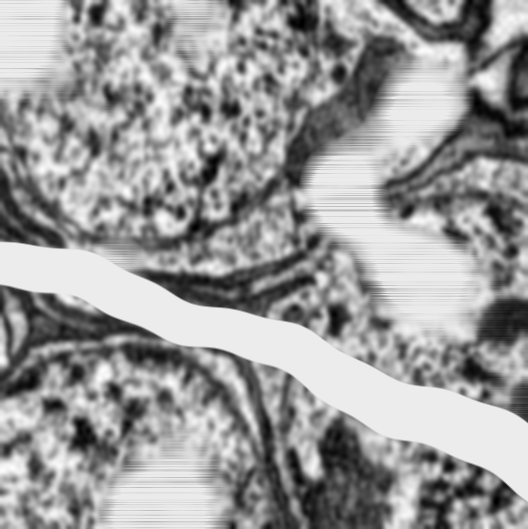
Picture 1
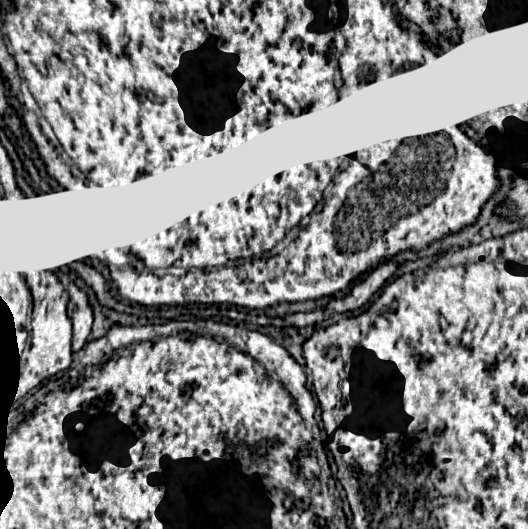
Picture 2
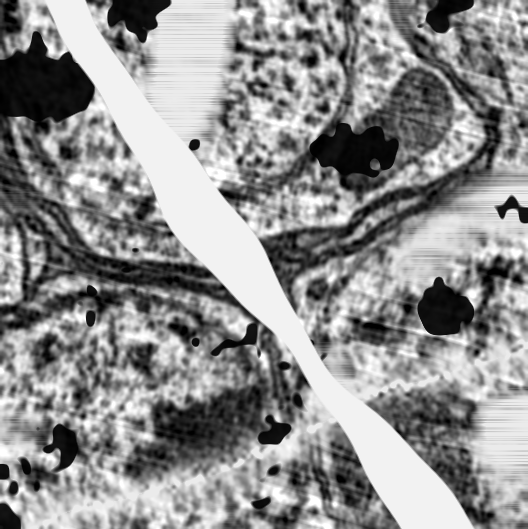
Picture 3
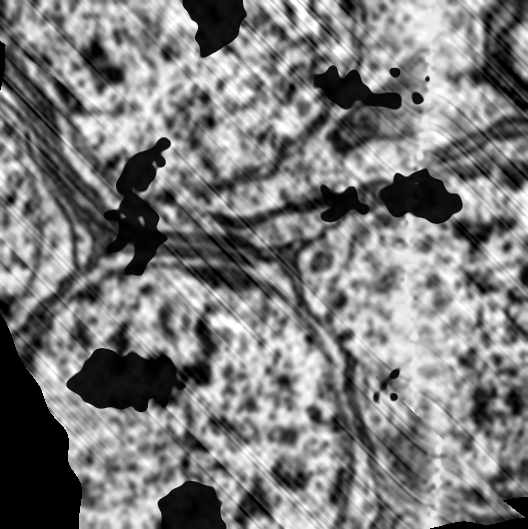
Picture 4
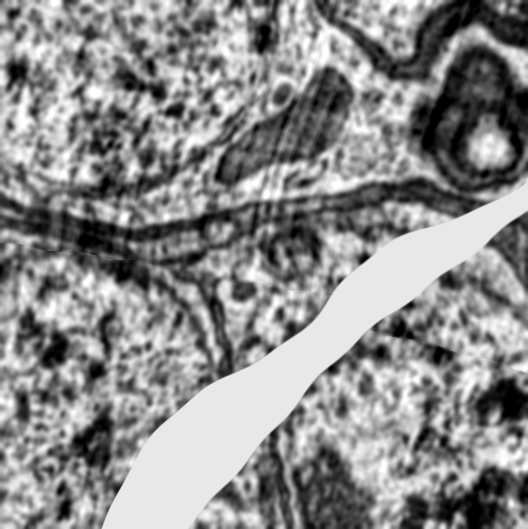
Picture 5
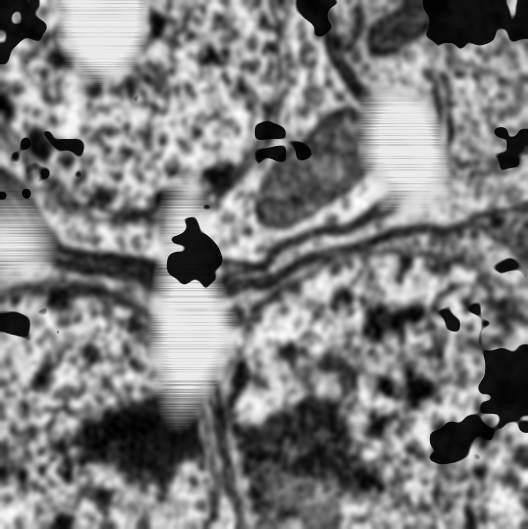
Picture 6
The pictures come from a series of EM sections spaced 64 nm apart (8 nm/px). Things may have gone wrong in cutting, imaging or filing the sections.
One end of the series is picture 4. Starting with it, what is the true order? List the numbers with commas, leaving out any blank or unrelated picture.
4, 5, 1, 2, 3, 6

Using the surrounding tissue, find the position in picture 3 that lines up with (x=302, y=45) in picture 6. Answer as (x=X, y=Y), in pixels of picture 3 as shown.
(x=364, y=10)

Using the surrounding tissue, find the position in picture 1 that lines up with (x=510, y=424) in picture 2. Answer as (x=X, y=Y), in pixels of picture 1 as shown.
(x=465, y=346)

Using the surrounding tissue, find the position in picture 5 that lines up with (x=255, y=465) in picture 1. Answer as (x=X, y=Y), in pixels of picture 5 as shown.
(x=208, y=371)

